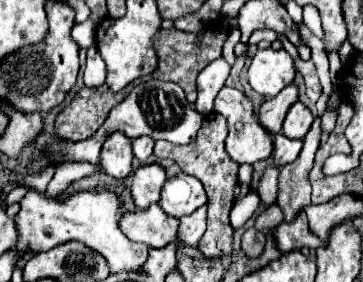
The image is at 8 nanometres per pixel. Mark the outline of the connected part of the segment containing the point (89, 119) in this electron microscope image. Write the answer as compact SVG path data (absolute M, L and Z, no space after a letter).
M103 84L96 90L82 88L72 104L68 104L56 118L56 134L60 138L78 142L90 138L107 118L109 111L125 99L135 84L114 93Z

